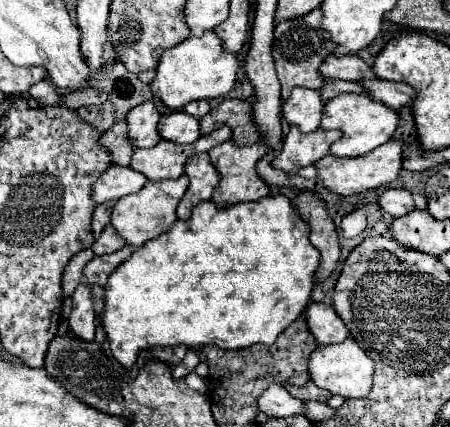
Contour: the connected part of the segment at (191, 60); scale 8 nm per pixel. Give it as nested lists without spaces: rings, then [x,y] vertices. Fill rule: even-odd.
[[[208,30],[200,38],[186,38],[178,46],[166,50],[162,54],[162,60],[156,68],[156,78],[150,84],[152,92],[172,110],[180,110],[190,100],[208,100],[208,98],[220,98],[226,96],[238,78],[240,68],[240,56],[236,52],[228,52],[222,46],[222,40],[216,36],[214,30]]]

